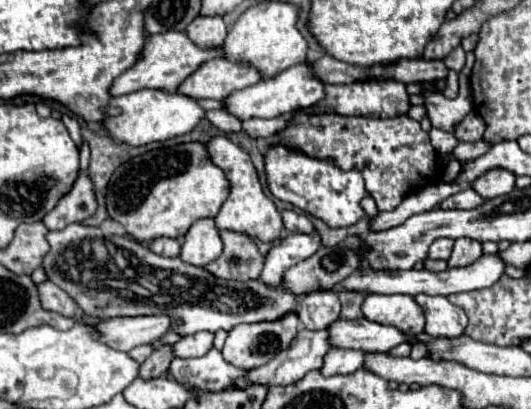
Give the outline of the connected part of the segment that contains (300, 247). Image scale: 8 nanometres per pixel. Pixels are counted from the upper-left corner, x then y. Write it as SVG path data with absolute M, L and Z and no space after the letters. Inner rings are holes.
M288 233L286 237L282 237L266 255L266 263L264 269L260 273L260 281L278 287L280 279L284 275L284 271L304 259L308 259L310 255L314 255L318 251L320 243L316 239L312 239L310 235L304 233Z

